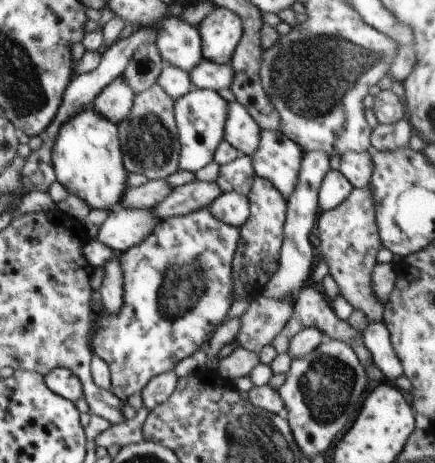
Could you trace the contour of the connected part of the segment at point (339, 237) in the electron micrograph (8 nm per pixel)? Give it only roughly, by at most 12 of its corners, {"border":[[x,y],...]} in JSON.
{"border":[[369,187],[318,215],[317,259],[339,295],[382,321],[383,248]]}

